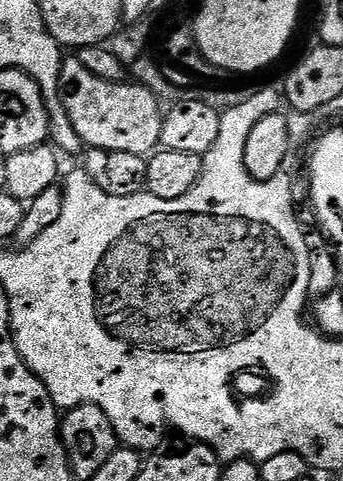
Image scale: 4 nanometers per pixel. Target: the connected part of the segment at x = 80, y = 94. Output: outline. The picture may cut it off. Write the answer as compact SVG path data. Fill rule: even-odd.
M67 58L64 59L61 70L61 94L65 102L65 110L73 122L73 130L81 134L87 148L126 150L129 154L150 157L160 147L159 139L165 112L159 97L154 96L145 86L134 82L114 84L105 78L97 78L97 74L89 74L89 70L85 70L85 66L78 58Z

